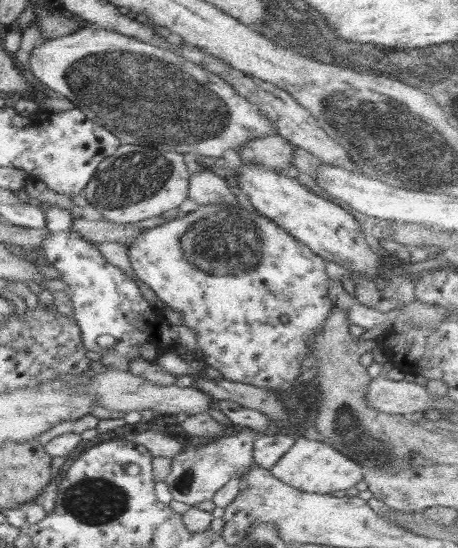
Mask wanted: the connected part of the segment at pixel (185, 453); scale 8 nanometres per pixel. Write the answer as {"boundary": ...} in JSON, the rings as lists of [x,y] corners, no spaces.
{"boundary":[[[233,427],[228,434],[223,434],[220,438],[216,438],[214,442],[203,445],[187,445],[183,447],[177,455],[172,458],[171,473],[164,481],[169,487],[169,492],[173,495],[173,500],[193,506],[204,500],[213,500],[216,492],[223,488],[233,476],[237,476],[241,486],[244,484],[244,477],[249,475],[249,468],[253,468],[253,442],[257,440],[260,433],[249,427]]]}

